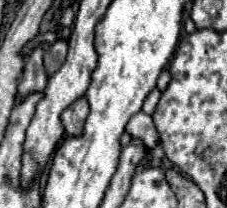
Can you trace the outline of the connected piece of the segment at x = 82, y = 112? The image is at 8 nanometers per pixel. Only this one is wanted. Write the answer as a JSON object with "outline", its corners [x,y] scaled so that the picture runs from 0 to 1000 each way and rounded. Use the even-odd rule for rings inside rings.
{"outline":[[[344,471],[308,519],[273,538],[273,596],[300,654],[361,654],[361,615],[388,558],[388,490],[379,471]]]}

